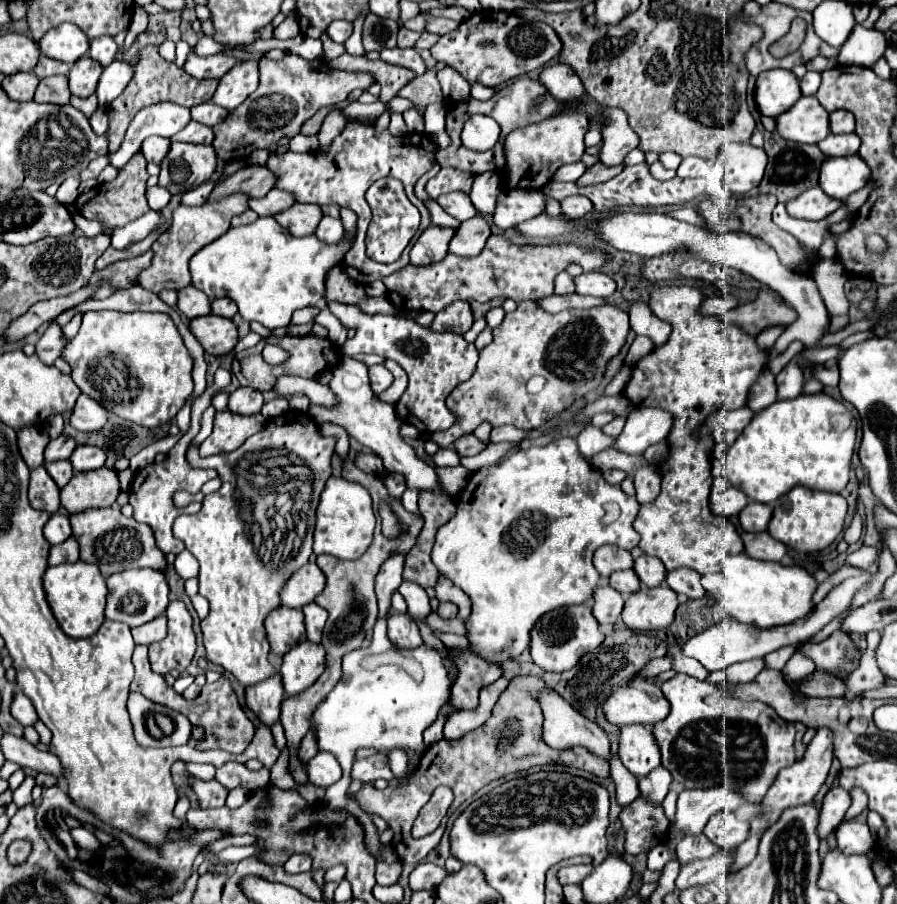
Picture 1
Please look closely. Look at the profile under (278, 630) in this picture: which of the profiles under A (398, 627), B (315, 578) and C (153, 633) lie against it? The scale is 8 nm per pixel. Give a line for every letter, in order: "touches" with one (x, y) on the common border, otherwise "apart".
A: apart
B: touches (291, 607)
C: apart

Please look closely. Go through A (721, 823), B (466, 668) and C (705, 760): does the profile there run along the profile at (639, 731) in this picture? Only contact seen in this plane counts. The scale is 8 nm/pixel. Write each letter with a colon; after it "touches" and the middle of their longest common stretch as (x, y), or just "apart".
A: apart
B: apart
C: touches (656, 745)

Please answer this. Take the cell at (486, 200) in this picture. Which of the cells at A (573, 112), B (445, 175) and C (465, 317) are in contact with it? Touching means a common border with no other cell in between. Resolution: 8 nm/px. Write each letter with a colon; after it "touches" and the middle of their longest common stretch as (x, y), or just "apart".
A: touches (502, 180)
B: touches (471, 184)
C: apart

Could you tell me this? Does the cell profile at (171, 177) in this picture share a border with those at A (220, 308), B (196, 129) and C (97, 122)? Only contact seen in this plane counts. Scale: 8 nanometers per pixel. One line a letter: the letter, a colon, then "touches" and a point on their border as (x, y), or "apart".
A: apart
B: touches (191, 142)
C: apart

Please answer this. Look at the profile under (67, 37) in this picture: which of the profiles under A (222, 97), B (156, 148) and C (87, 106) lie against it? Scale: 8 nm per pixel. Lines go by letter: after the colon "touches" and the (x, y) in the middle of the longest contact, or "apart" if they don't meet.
A: apart
B: apart
C: apart

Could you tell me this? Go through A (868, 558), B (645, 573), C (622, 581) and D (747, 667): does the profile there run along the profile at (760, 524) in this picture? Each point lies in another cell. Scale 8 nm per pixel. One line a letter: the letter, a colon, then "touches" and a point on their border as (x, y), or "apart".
A: apart
B: apart
C: apart
D: apart

